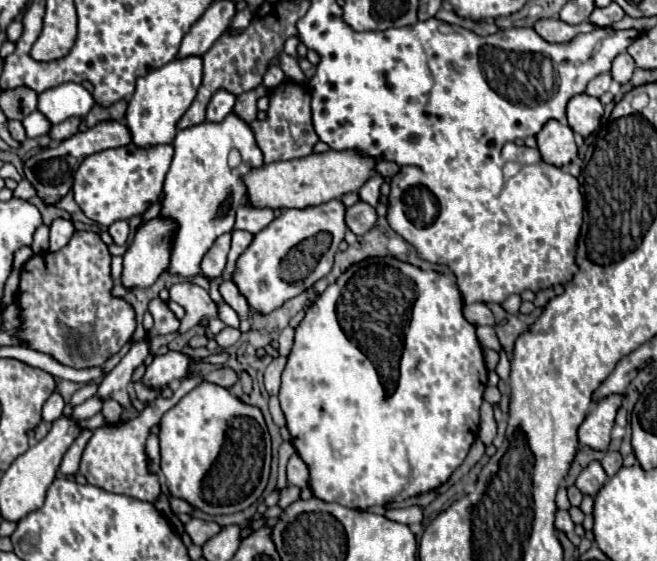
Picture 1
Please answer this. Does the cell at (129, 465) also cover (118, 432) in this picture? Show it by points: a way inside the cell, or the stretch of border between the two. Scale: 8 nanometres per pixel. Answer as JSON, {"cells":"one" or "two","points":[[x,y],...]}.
{"cells":"one","points":[[124,463],[121,450]]}

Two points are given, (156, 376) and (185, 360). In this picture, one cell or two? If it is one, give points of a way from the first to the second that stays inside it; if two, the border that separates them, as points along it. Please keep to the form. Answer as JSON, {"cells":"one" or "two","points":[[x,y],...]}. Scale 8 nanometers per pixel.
{"cells":"one","points":[[161,378]]}

